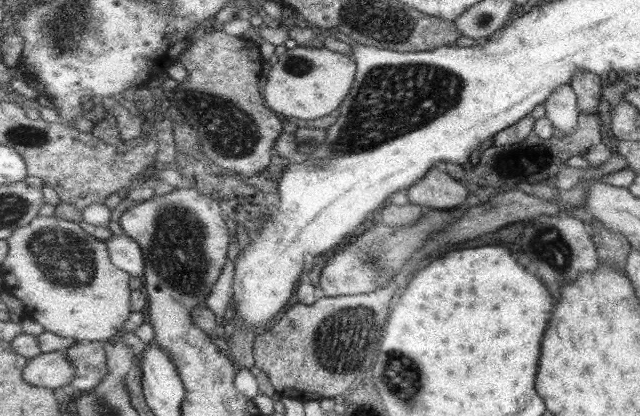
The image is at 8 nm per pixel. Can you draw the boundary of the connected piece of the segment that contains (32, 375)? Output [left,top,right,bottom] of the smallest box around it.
[23,351,77,390]

